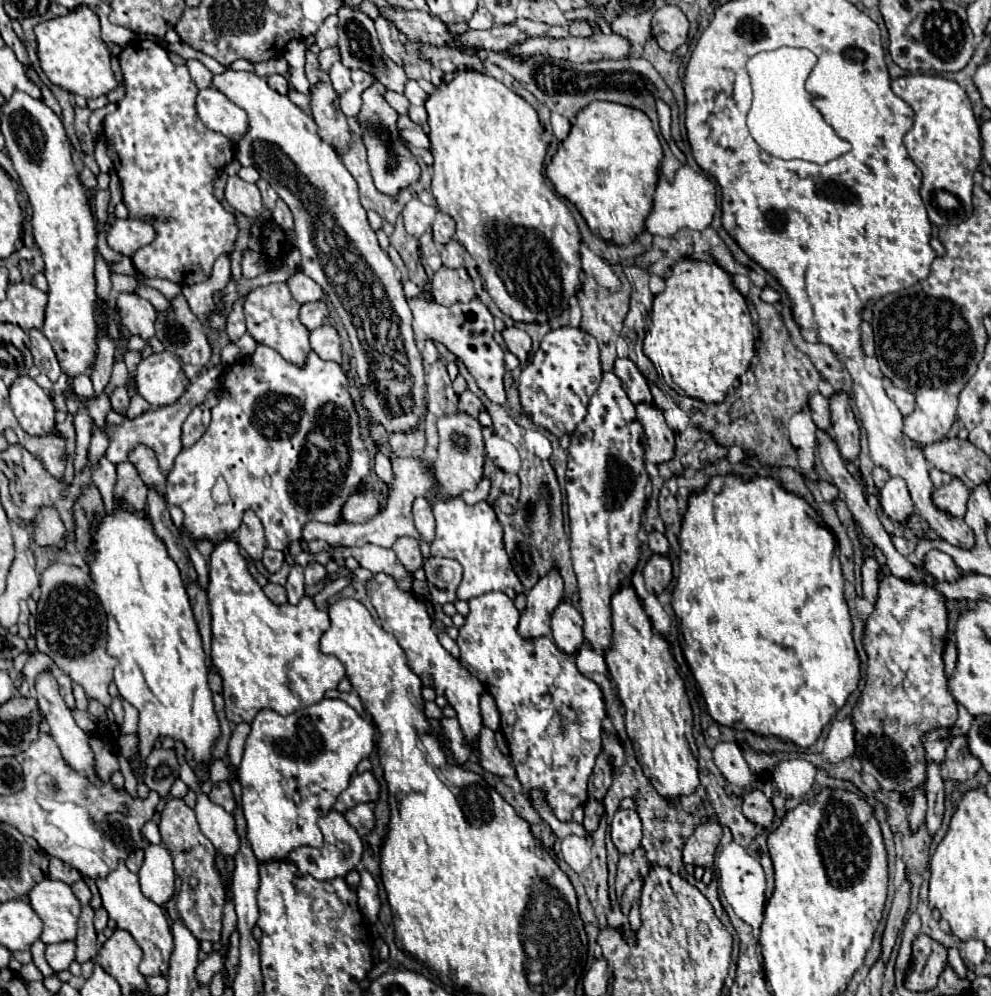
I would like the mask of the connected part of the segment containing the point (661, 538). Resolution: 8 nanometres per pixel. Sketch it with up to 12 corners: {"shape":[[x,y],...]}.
{"shape":[[659,530],[649,534],[649,548],[657,554],[669,552],[669,542]]}

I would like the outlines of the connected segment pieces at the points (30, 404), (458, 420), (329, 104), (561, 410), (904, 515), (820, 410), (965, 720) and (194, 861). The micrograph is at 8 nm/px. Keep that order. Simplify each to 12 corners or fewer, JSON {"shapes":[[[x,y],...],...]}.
{"shapes":[[[19,376],[9,388],[11,408],[31,436],[55,426],[49,394]],[[441,416],[435,480],[447,496],[483,476],[483,426]],[[329,82],[309,88],[319,136],[345,152],[351,130]],[[555,328],[519,376],[523,412],[557,438],[585,418],[597,340]],[[901,478],[879,492],[879,504],[893,522],[913,514],[913,500]],[[821,394],[809,398],[813,422],[821,430],[833,428],[829,400]],[[961,706],[959,718],[951,728],[953,736],[967,734],[973,716]],[[169,798],[159,822],[197,940],[219,942],[225,888],[195,812]]]}

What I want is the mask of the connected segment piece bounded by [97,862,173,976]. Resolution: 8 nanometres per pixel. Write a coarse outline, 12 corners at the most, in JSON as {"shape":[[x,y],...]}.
{"shape":[[121,862],[97,880],[103,906],[143,950],[139,972],[167,976],[173,934]]}

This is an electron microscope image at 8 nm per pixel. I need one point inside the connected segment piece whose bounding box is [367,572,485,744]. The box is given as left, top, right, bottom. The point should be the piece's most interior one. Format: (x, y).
(402, 614)

